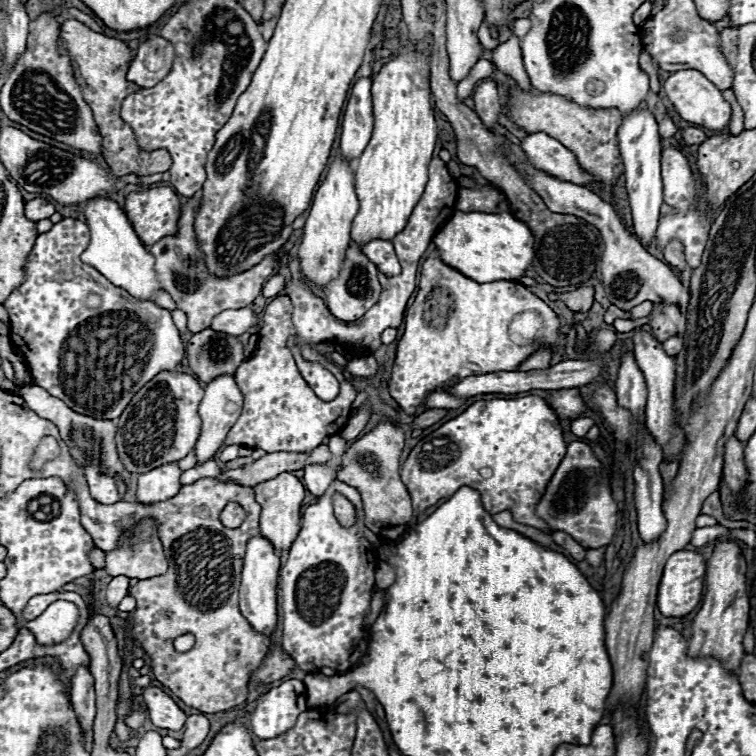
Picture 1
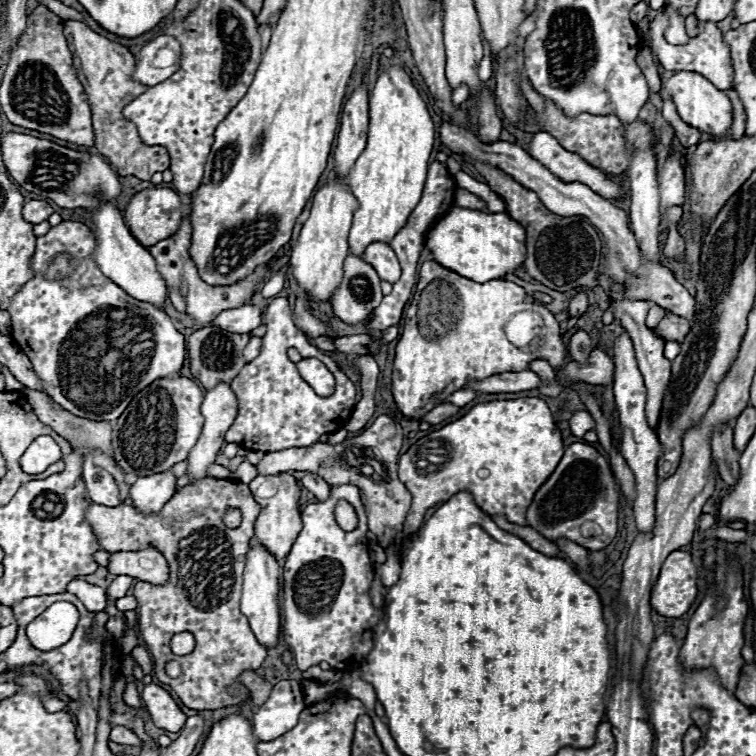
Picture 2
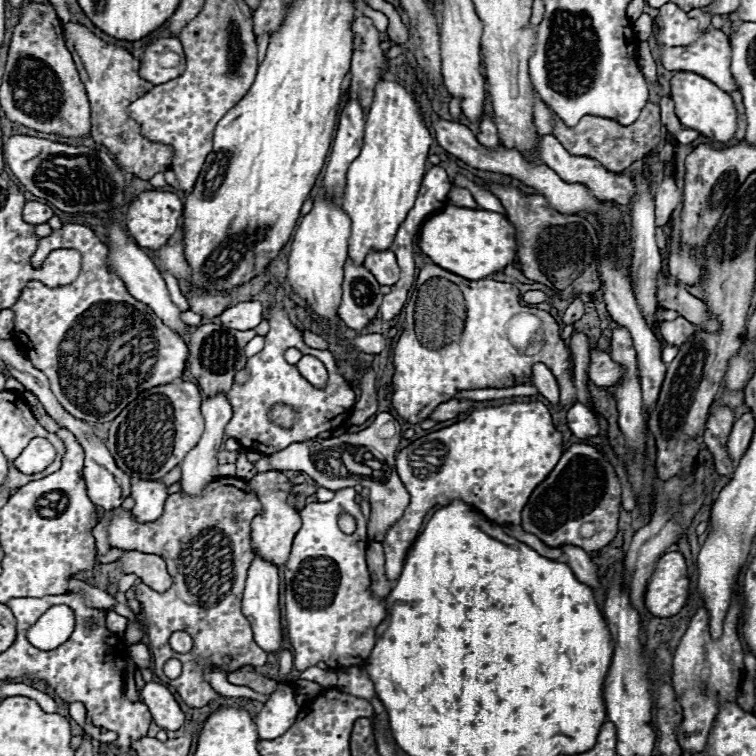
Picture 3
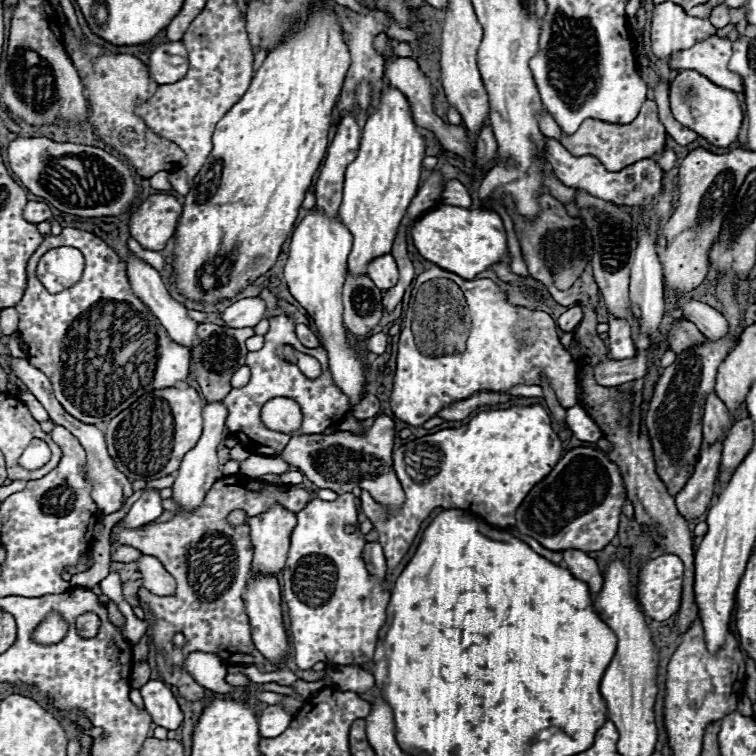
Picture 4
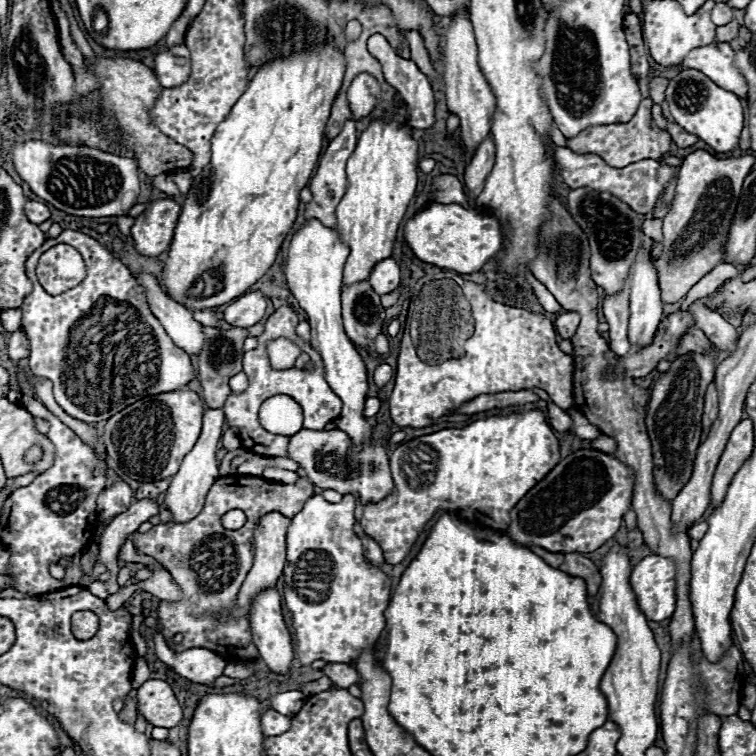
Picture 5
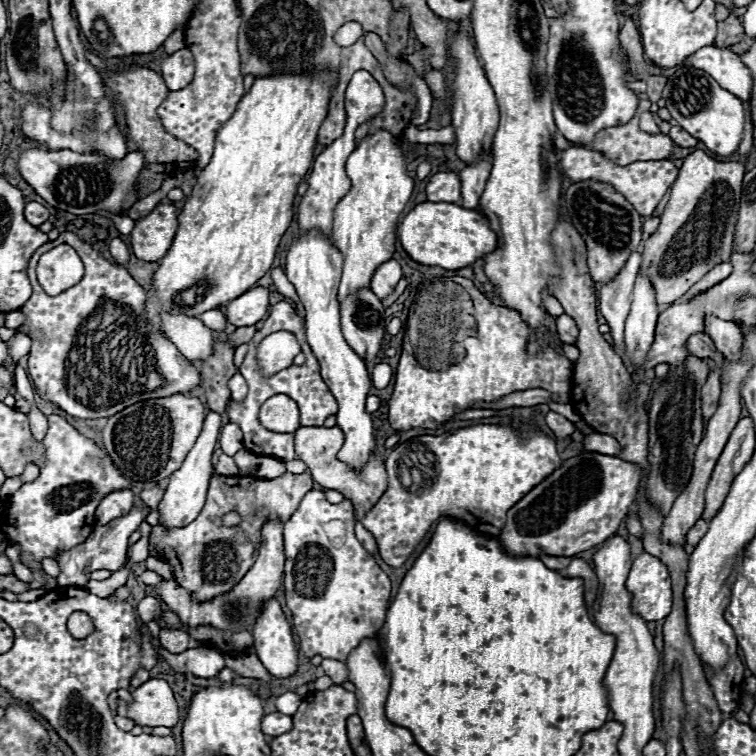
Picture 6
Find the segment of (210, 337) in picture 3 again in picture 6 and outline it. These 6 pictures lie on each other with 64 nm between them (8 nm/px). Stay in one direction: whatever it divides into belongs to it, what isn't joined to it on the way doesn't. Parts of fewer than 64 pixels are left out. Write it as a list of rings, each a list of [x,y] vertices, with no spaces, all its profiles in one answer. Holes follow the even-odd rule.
[[[212,330],[214,354],[200,364],[200,384],[206,390],[206,406],[218,414],[224,412],[230,400],[228,380],[238,372],[238,368],[234,366],[236,348],[228,342],[228,336],[228,332]]]

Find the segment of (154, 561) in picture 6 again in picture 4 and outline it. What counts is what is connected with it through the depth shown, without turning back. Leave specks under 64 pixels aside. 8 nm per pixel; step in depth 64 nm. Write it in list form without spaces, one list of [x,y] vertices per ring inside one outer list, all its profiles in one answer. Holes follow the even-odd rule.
[[[116,546],[114,552],[112,552],[111,561],[131,563],[132,560],[136,560],[138,556],[140,556],[140,552],[134,550],[134,548],[130,548],[130,546]]]

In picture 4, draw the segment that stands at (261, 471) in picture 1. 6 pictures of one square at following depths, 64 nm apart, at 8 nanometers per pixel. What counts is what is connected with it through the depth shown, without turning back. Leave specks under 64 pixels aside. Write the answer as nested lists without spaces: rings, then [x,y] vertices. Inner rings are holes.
[[[378,414],[372,428],[364,434],[312,434],[312,436],[294,436],[288,446],[276,454],[290,466],[298,468],[310,482],[318,488],[330,488],[338,494],[350,492],[356,486],[366,488],[370,496],[386,510],[386,516],[392,516],[404,504],[404,490],[392,470],[392,448],[396,440],[396,422]]]

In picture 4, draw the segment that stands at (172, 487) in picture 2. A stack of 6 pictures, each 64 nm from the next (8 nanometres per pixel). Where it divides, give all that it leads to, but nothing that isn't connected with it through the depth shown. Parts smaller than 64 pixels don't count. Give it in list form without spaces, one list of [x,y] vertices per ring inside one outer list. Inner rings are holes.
[[[142,488],[140,498],[134,502],[130,512],[120,520],[126,528],[138,528],[148,522],[154,522],[158,516],[162,516],[162,498],[160,490],[156,488]]]

